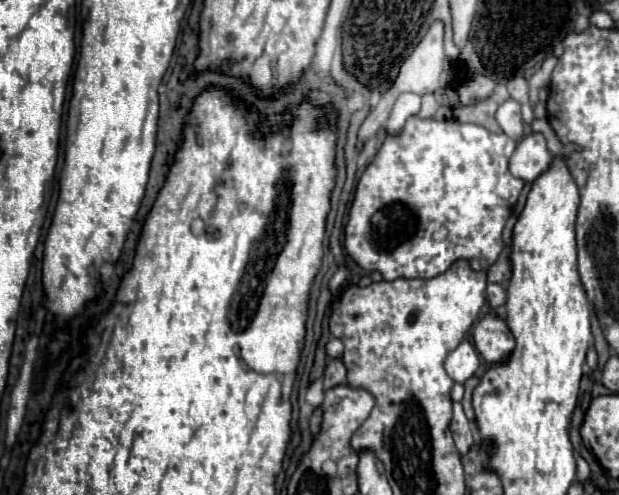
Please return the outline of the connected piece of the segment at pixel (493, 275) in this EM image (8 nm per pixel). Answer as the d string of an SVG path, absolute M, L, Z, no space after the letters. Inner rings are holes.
M505 247L505 251L499 257L499 261L489 267L487 281L489 283L501 283L509 273L511 273L511 269L509 269L509 247Z

